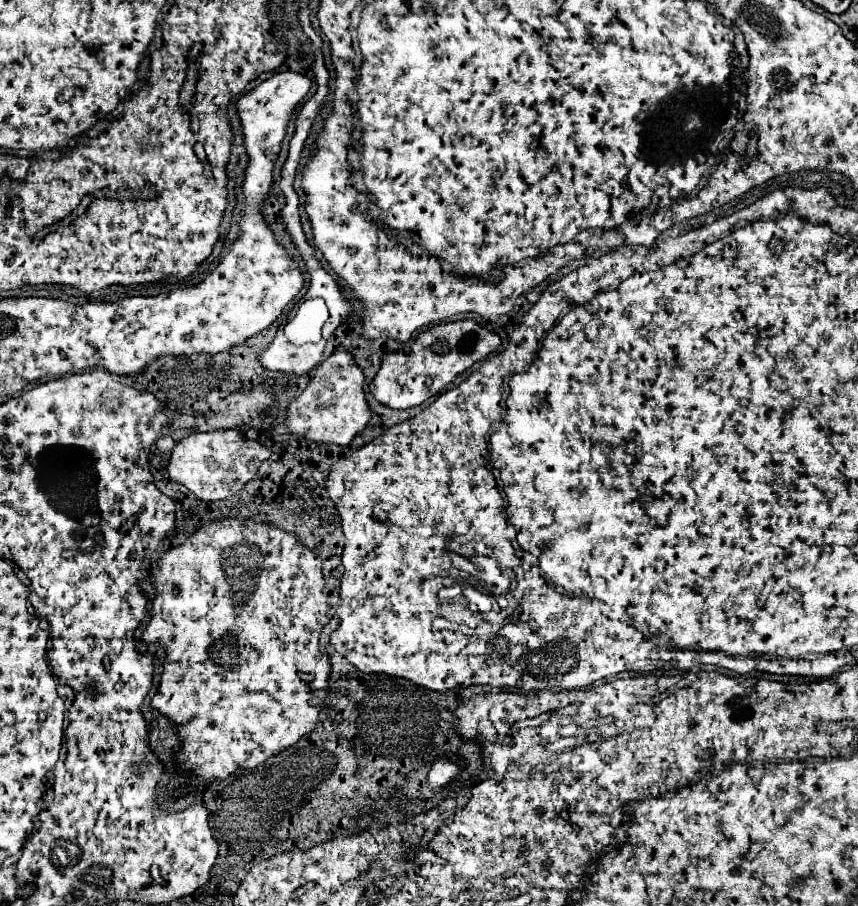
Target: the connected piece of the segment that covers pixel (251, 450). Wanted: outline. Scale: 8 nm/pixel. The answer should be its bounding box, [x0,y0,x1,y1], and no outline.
[168,430,270,502]

